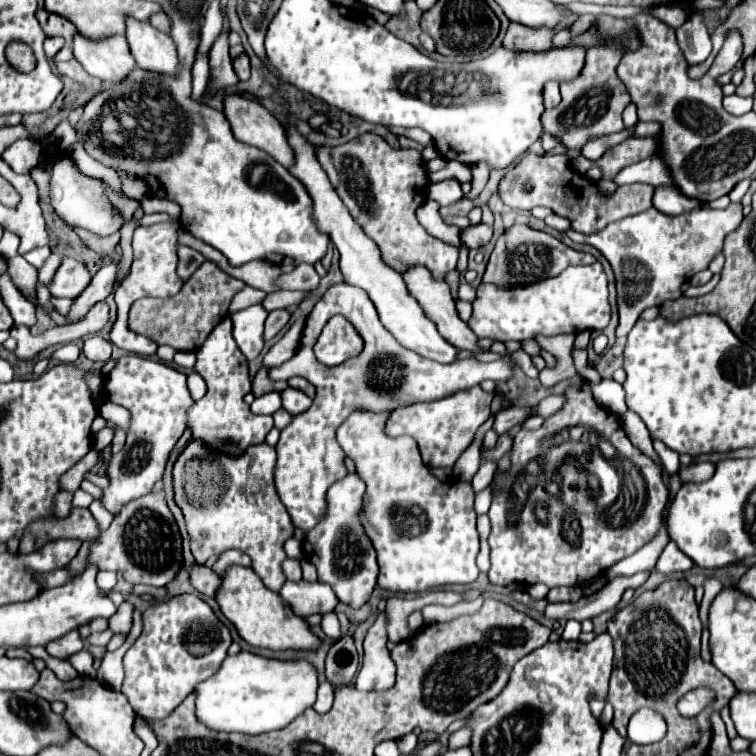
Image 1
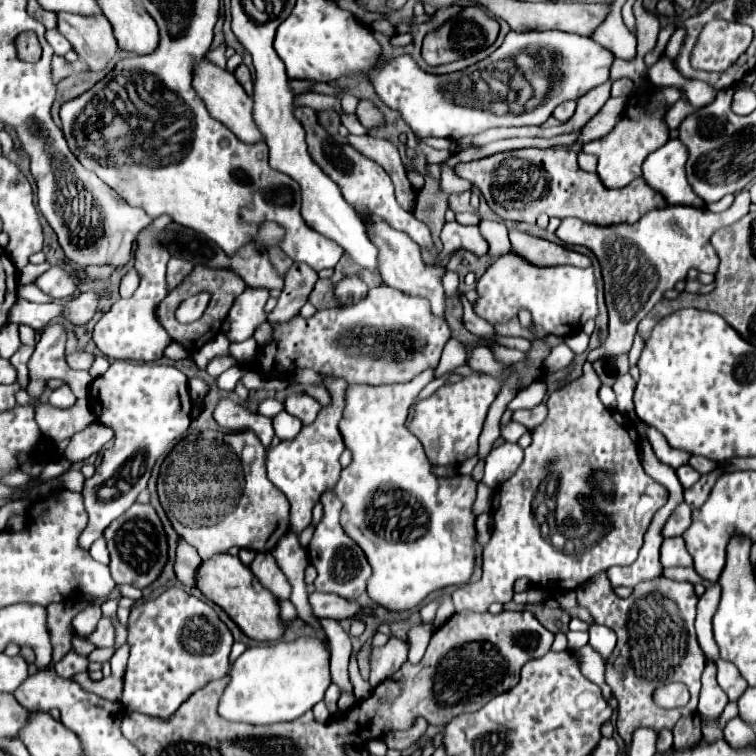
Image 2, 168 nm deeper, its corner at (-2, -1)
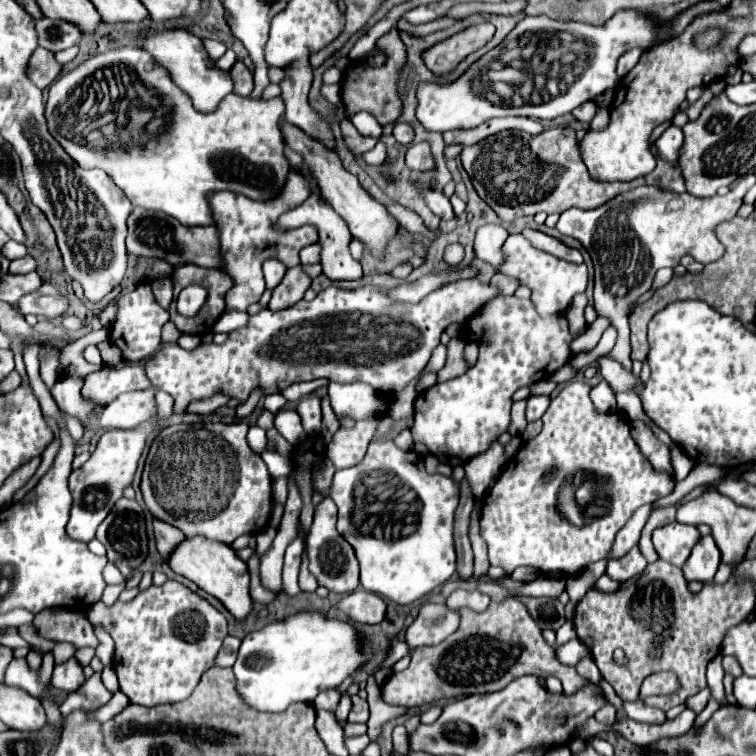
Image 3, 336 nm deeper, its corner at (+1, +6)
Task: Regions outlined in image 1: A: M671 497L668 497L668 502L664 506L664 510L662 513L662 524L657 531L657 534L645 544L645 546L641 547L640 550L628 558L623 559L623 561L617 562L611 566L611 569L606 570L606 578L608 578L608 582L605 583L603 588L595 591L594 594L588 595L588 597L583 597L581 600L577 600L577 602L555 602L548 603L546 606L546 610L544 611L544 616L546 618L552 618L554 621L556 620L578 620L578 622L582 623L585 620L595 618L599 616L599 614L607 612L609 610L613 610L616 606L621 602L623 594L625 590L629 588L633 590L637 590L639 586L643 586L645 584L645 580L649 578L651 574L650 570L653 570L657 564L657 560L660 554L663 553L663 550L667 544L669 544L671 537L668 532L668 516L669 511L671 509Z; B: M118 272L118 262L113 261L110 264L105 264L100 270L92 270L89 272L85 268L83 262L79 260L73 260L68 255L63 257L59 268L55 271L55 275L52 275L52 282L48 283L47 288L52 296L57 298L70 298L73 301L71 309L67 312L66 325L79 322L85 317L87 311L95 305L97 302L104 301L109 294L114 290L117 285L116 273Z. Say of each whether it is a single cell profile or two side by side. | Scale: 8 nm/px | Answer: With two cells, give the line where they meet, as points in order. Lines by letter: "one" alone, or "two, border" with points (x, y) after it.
A: two, border (649, 570), (644, 569), (630, 574), (616, 574), (608, 581)
B: two, border (93, 272), (91, 279), (82, 292), (72, 299)

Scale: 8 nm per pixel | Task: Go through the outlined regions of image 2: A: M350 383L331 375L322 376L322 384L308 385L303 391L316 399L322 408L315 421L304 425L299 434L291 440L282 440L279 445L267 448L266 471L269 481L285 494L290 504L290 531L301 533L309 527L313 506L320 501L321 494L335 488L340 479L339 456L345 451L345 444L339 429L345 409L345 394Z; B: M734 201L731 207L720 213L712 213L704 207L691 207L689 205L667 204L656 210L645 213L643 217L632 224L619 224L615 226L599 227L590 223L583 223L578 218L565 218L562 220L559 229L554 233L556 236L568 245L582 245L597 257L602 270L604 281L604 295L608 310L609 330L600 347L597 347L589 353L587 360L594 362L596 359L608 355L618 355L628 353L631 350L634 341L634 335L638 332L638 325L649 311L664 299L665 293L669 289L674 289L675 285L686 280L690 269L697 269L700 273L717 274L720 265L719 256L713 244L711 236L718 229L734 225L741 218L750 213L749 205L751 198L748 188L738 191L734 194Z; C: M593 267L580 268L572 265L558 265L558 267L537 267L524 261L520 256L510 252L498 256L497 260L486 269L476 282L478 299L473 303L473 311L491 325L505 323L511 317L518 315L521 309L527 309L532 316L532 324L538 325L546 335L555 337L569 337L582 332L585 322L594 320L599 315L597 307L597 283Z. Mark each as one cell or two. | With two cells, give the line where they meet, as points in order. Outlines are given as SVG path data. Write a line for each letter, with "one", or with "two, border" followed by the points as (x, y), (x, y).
A: two, border (322, 384), (329, 395), (329, 401), (326, 405), (322, 406)
B: one
C: one

